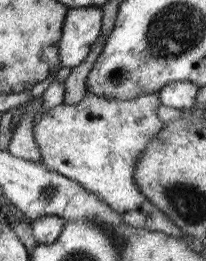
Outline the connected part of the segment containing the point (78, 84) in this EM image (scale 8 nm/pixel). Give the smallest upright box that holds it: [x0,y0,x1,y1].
[63,35,106,105]

